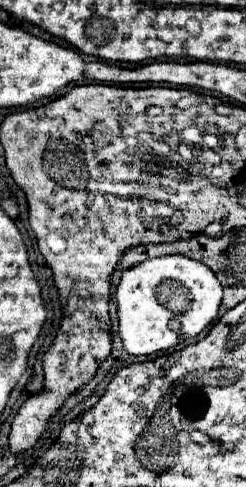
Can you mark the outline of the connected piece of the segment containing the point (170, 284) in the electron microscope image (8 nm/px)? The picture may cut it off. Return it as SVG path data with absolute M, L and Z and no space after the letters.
M167 255L159 259L147 259L139 267L125 271L117 287L117 309L119 309L119 333L129 355L151 355L167 351L185 339L197 337L215 317L223 299L223 287L213 271L185 255Z

